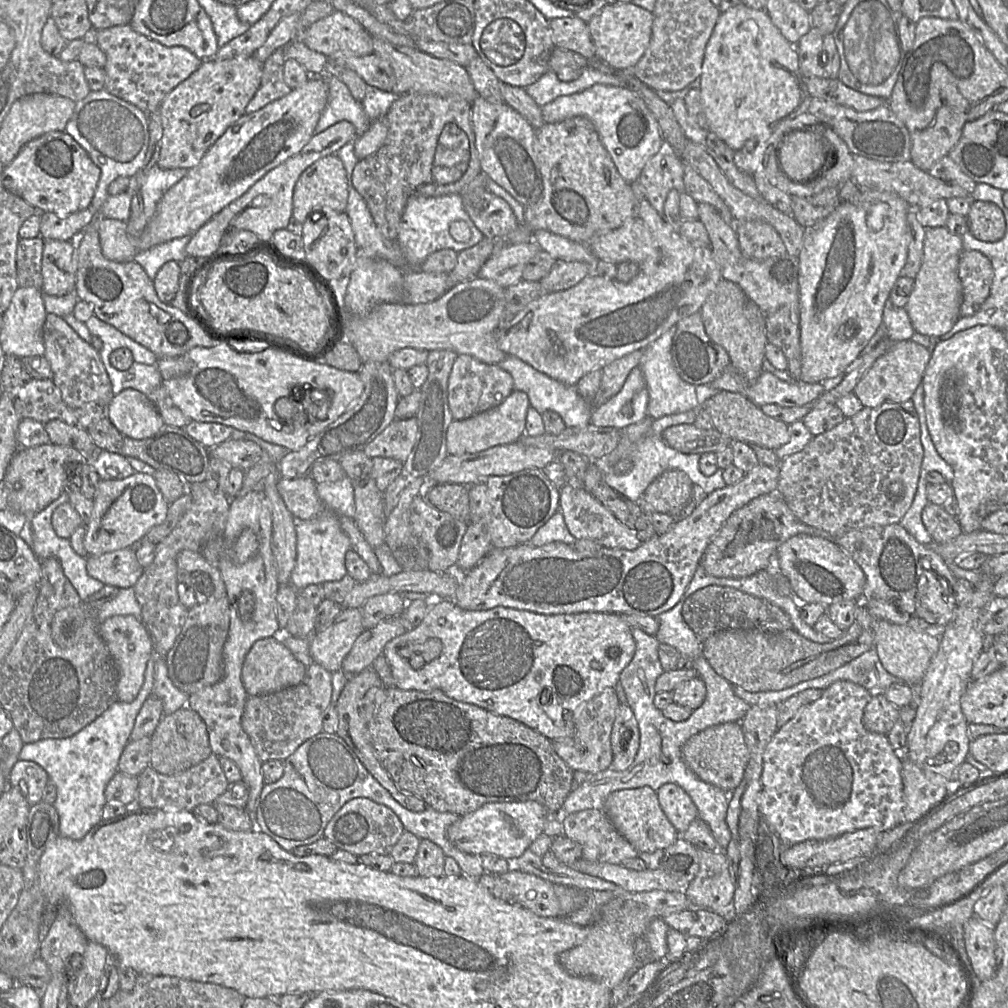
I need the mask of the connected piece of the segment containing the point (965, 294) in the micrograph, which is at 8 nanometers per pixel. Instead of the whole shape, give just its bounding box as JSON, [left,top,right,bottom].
[958,250,993,317]

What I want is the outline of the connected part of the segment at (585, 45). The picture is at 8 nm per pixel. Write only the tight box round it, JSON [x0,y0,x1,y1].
[549,17,596,60]

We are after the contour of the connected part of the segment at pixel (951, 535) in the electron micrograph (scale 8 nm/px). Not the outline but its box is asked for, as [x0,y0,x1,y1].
[922,503,962,543]

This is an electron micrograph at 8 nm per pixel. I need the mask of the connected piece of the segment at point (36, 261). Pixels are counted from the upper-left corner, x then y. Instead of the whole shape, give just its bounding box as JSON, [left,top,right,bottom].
[16,236,45,290]

